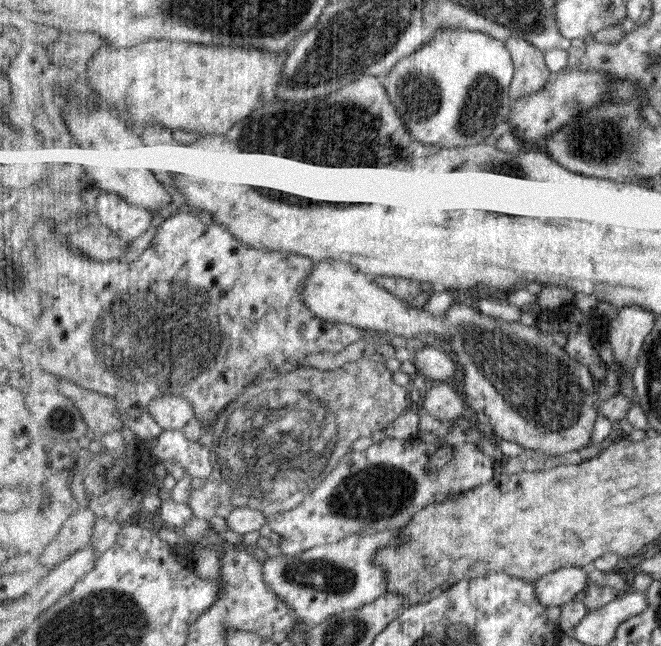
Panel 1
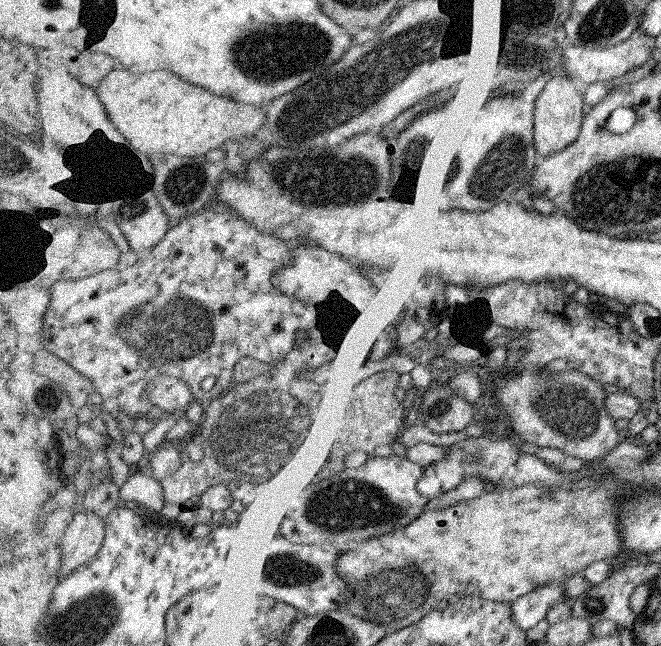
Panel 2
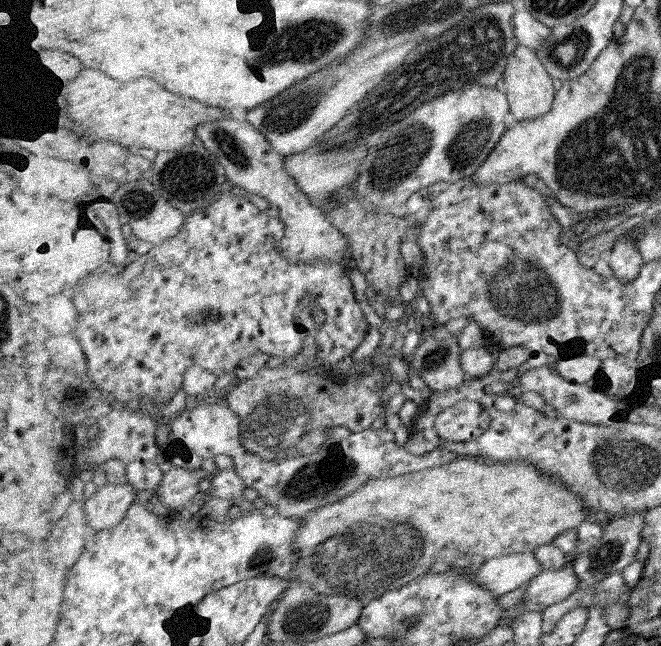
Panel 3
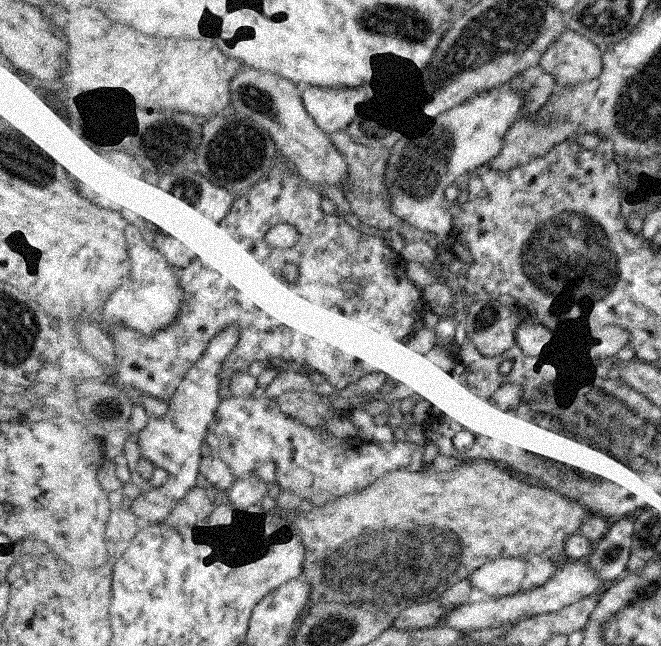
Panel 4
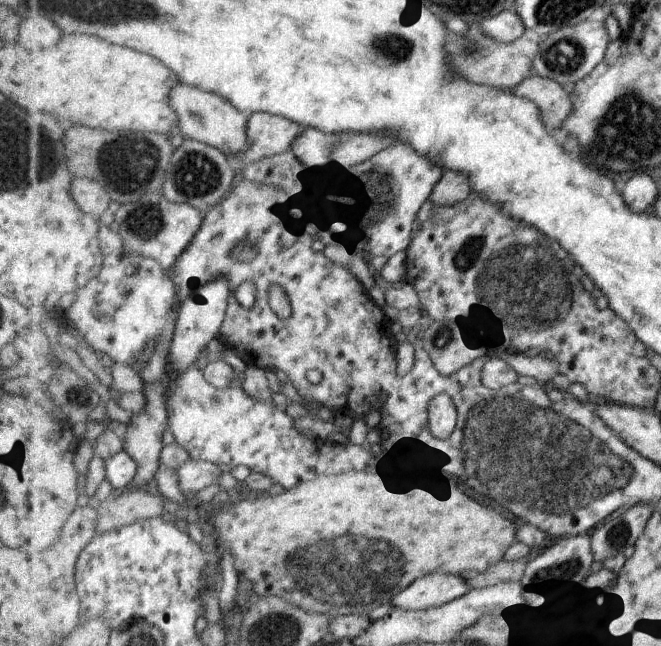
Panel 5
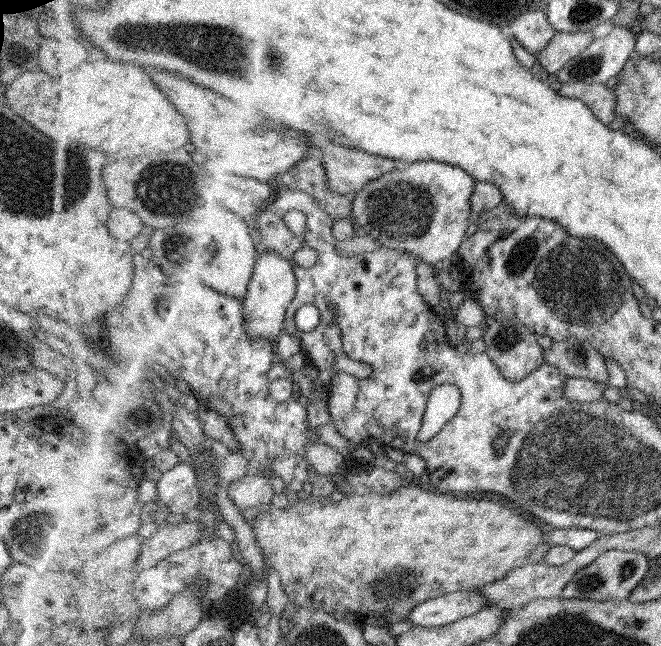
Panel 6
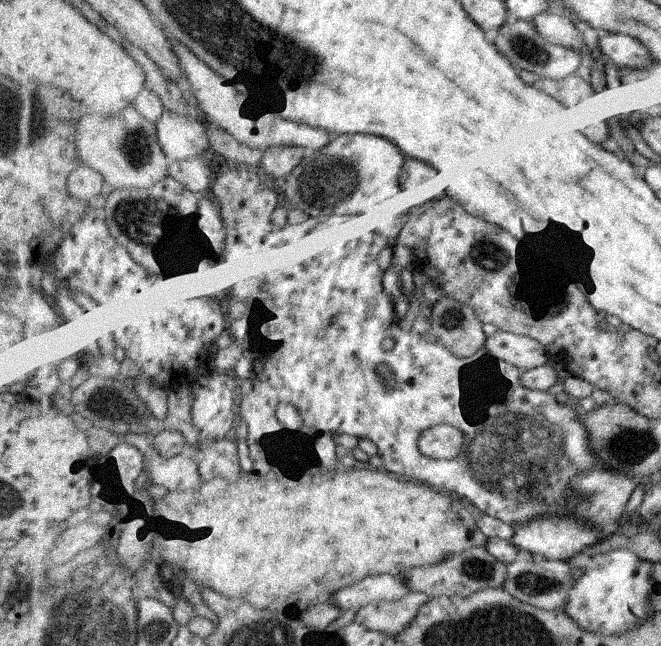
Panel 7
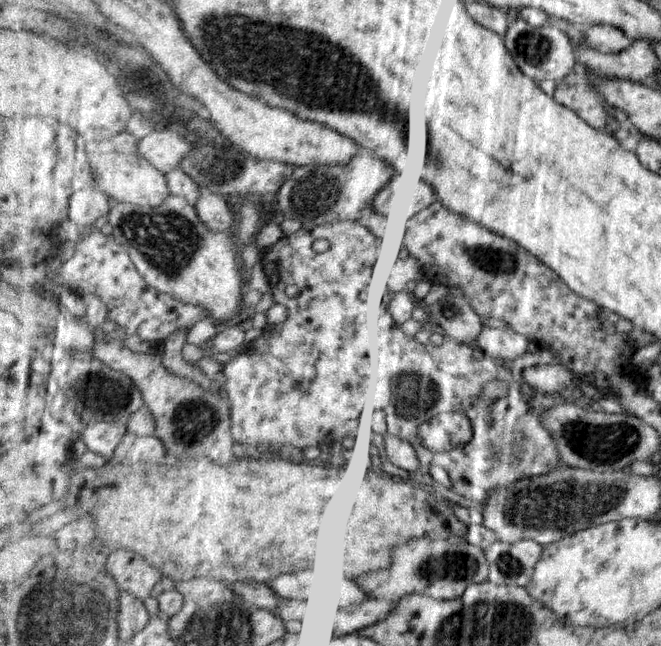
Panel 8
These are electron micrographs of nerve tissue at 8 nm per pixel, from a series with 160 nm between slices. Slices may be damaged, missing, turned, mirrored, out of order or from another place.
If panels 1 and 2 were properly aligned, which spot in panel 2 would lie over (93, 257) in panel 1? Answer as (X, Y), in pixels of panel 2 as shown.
(98, 261)

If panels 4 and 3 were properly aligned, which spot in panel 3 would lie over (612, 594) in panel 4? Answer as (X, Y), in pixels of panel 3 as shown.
(571, 599)

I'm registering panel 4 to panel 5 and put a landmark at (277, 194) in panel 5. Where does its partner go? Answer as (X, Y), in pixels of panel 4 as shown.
(320, 170)

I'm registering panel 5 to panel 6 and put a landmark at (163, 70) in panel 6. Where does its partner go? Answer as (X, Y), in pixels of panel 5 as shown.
(139, 42)

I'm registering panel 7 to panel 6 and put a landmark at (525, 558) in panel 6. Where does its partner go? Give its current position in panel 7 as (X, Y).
(484, 550)

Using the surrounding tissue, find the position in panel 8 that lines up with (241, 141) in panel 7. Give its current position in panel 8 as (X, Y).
(248, 149)

